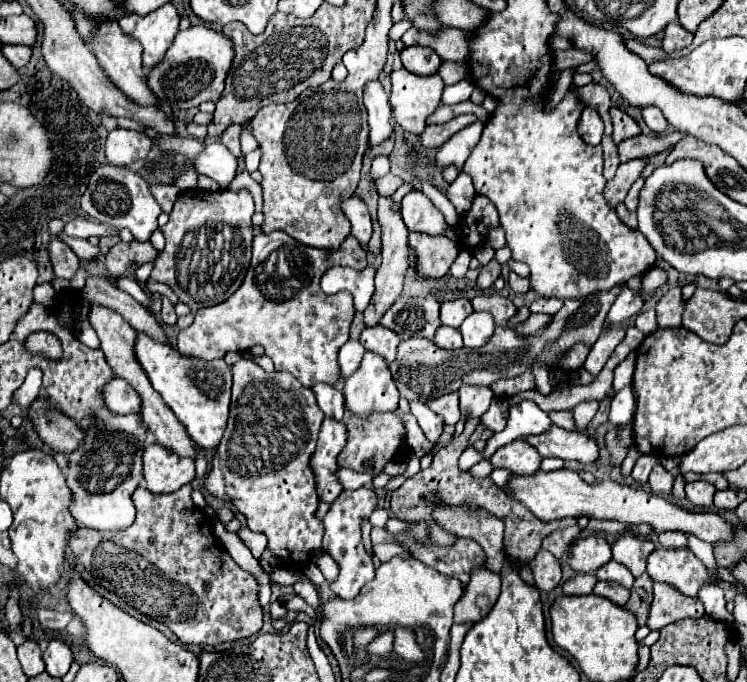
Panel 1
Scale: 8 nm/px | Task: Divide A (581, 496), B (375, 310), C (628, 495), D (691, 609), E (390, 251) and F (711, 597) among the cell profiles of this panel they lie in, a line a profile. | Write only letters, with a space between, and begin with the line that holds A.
A C
B E
D
F

